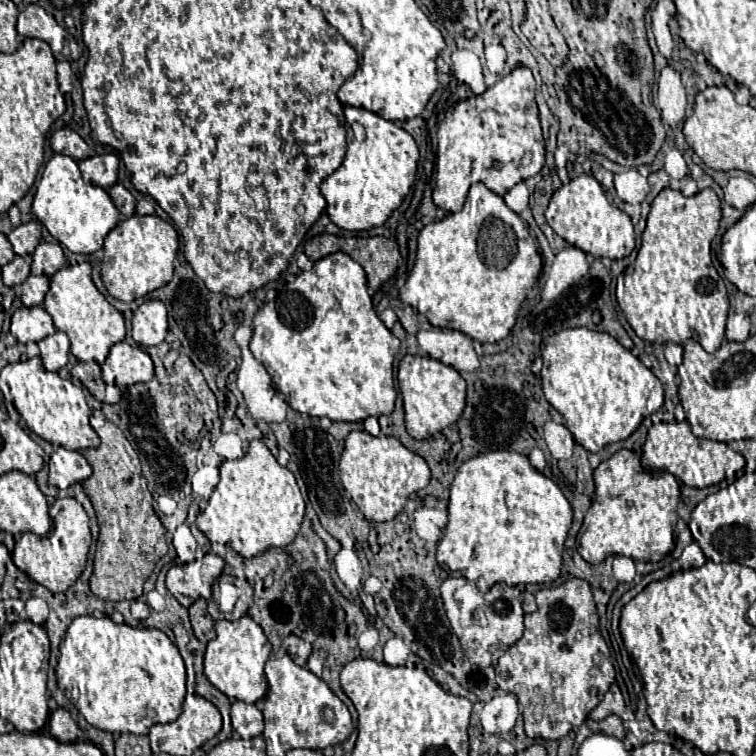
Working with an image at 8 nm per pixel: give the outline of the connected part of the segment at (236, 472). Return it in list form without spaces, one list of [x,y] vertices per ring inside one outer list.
[[[252,441],[250,449],[242,459],[236,461],[224,461],[220,465],[220,483],[216,485],[212,497],[208,499],[206,509],[198,515],[196,525],[198,529],[212,541],[230,545],[234,551],[238,551],[244,559],[256,557],[272,547],[286,547],[294,541],[296,533],[300,531],[304,519],[306,503],[300,495],[300,489],[296,485],[296,479],[288,467],[282,467],[270,449],[262,441]]]

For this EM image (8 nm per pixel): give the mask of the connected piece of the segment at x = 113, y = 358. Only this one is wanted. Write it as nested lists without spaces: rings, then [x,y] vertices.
[[[120,341],[110,349],[102,371],[104,379],[112,379],[118,387],[130,387],[134,383],[154,379],[154,365],[150,355],[140,347],[128,345],[126,341]]]

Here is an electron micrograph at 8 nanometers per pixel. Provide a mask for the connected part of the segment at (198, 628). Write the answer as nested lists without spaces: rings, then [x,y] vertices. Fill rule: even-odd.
[[[206,599],[194,601],[194,605],[190,607],[190,621],[192,621],[194,635],[202,643],[208,643],[210,639],[216,637],[216,633],[214,633],[214,619],[206,611]]]

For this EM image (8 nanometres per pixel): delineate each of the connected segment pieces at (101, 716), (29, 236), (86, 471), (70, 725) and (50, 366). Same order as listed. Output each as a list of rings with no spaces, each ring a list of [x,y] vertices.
[[[86,615],[86,617],[76,617],[70,627],[66,629],[66,635],[60,643],[60,657],[58,657],[58,665],[56,665],[56,677],[58,677],[58,687],[64,691],[64,695],[76,705],[76,709],[84,715],[84,719],[92,725],[92,727],[98,727],[102,731],[108,731],[108,733],[134,733],[134,735],[148,735],[148,729],[156,723],[172,723],[174,719],[178,719],[180,711],[182,711],[182,703],[184,703],[184,695],[186,695],[186,669],[184,669],[184,661],[182,661],[182,655],[178,651],[178,647],[168,639],[166,633],[162,633],[160,629],[136,629],[136,627],[130,627],[126,623],[118,625],[114,623],[108,615],[104,617],[92,617],[92,615]]]
[[[30,221],[30,223],[22,223],[20,227],[16,227],[10,235],[8,235],[14,253],[16,255],[32,255],[36,245],[42,239],[42,225],[38,221]]]
[[[56,447],[50,455],[50,483],[58,489],[66,489],[72,483],[80,483],[92,475],[92,467],[78,453],[64,447]]]
[[[58,707],[56,711],[52,711],[50,715],[50,723],[48,723],[48,731],[50,735],[54,735],[58,741],[62,743],[72,743],[78,739],[78,723],[70,717],[70,713],[62,707]]]
[[[56,331],[54,335],[48,335],[46,339],[38,341],[40,347],[40,357],[44,361],[44,367],[48,371],[58,371],[68,363],[68,353],[70,353],[70,343],[66,333]]]

